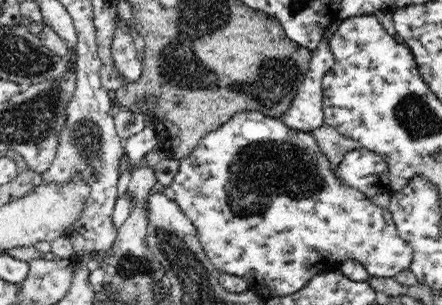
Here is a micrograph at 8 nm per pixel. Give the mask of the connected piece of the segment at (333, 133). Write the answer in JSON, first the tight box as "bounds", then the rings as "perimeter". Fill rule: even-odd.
{"bounds":[311,124,362,170],"perimeter":[[[324,124],[315,128],[311,134],[315,137],[321,152],[327,157],[333,170],[337,169],[346,152],[362,147],[361,143],[342,135],[336,128],[329,125]]]}

